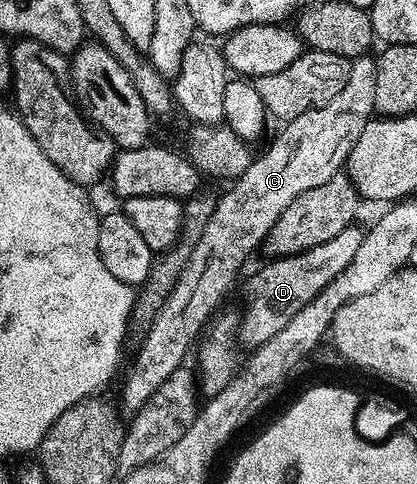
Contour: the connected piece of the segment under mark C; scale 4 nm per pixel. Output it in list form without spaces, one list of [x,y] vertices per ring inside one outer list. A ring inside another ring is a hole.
[[[373,55],[355,56],[350,60],[350,73],[348,82],[344,84],[344,90],[319,108],[308,110],[300,114],[300,118],[292,118],[281,125],[282,129],[274,136],[274,141],[266,148],[263,156],[258,155],[251,161],[248,170],[237,180],[229,185],[226,193],[222,192],[218,197],[218,205],[212,213],[200,240],[190,252],[186,267],[179,274],[178,281],[170,291],[162,308],[150,320],[146,329],[146,337],[142,340],[142,346],[134,360],[134,366],[127,378],[122,390],[122,404],[130,414],[138,413],[156,390],[164,386],[164,382],[175,372],[177,368],[187,363],[186,355],[191,355],[196,341],[203,335],[204,329],[211,323],[212,317],[219,311],[222,299],[230,292],[230,287],[238,280],[246,259],[254,251],[263,247],[266,235],[276,226],[280,214],[300,198],[300,194],[313,190],[315,186],[324,186],[328,178],[332,178],[337,172],[343,171],[346,166],[348,154],[352,154],[352,146],[356,146],[356,138],[364,134],[364,126],[375,115],[376,109],[376,70],[378,62]]]

